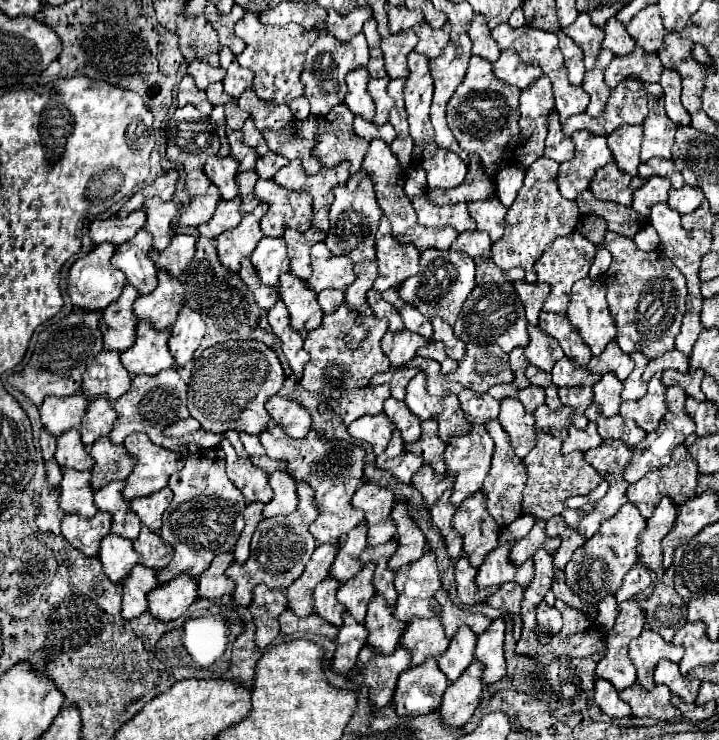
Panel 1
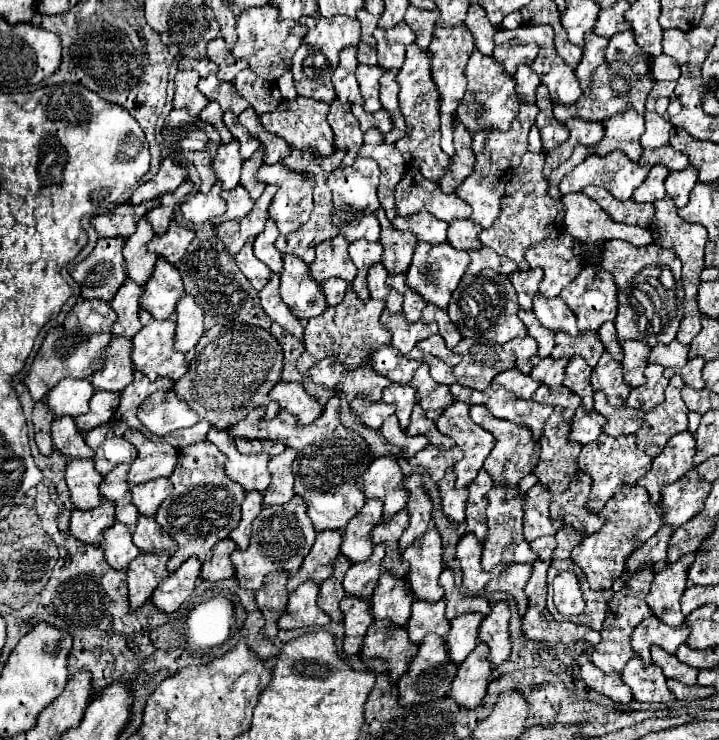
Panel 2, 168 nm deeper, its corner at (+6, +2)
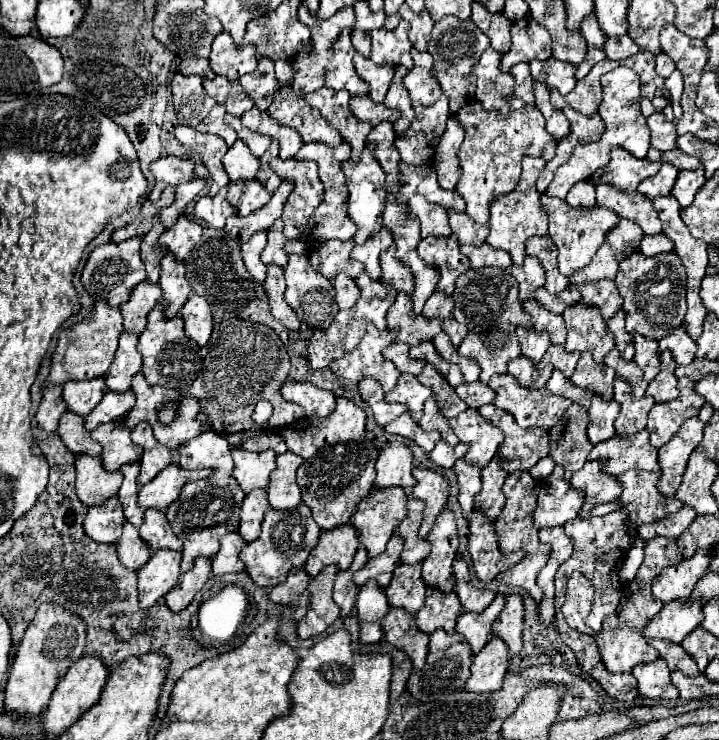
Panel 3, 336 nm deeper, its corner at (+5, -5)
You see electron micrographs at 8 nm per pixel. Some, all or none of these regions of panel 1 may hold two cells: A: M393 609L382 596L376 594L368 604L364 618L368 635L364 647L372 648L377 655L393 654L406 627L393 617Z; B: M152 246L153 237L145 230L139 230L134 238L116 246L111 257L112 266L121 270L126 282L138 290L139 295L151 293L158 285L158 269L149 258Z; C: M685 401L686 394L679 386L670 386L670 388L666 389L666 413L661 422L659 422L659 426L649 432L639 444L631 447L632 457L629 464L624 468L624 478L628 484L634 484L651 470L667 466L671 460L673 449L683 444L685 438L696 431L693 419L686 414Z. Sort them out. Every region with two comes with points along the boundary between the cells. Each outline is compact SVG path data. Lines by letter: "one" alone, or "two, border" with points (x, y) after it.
A: one
B: one
C: one

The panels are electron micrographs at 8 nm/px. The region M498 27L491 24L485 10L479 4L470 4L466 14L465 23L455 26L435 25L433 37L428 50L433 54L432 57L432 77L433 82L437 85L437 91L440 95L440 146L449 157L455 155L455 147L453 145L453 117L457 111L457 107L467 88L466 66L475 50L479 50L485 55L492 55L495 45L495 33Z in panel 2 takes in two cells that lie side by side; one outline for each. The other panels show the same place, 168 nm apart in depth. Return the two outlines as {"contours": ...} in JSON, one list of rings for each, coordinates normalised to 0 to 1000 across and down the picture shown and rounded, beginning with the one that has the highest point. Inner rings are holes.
{"contours":[[[[654,5],[648,19],[647,31],[650,36],[659,45],[662,51],[662,68],[675,74],[684,74],[688,61],[688,45],[693,36],[683,32],[675,14],[666,5]]],[[[648,32],[633,35],[605,34],[602,50],[595,68],[602,73],[601,77],[601,104],[602,111],[608,115],[608,123],[612,128],[612,197],[624,212],[633,209],[633,199],[630,196],[630,158],[636,150],[636,145],[650,119],[648,89],[658,69],[662,68],[662,51],[655,45]]]]}

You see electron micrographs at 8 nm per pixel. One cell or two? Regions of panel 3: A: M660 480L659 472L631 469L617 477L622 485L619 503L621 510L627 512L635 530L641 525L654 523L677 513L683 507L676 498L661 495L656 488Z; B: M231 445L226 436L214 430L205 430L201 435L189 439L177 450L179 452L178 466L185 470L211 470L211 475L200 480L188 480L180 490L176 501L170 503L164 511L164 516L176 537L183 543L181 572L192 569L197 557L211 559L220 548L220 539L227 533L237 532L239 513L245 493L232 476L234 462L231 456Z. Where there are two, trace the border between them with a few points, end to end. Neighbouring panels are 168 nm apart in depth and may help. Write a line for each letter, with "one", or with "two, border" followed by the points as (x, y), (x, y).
A: one
B: one

